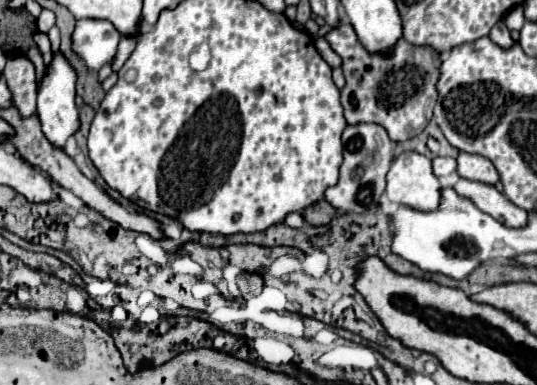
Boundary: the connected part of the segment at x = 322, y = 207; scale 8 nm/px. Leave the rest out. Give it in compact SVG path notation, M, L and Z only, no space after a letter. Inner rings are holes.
M320 199L318 203L314 203L302 211L304 221L310 225L328 225L334 215L336 215L336 209L326 199Z

